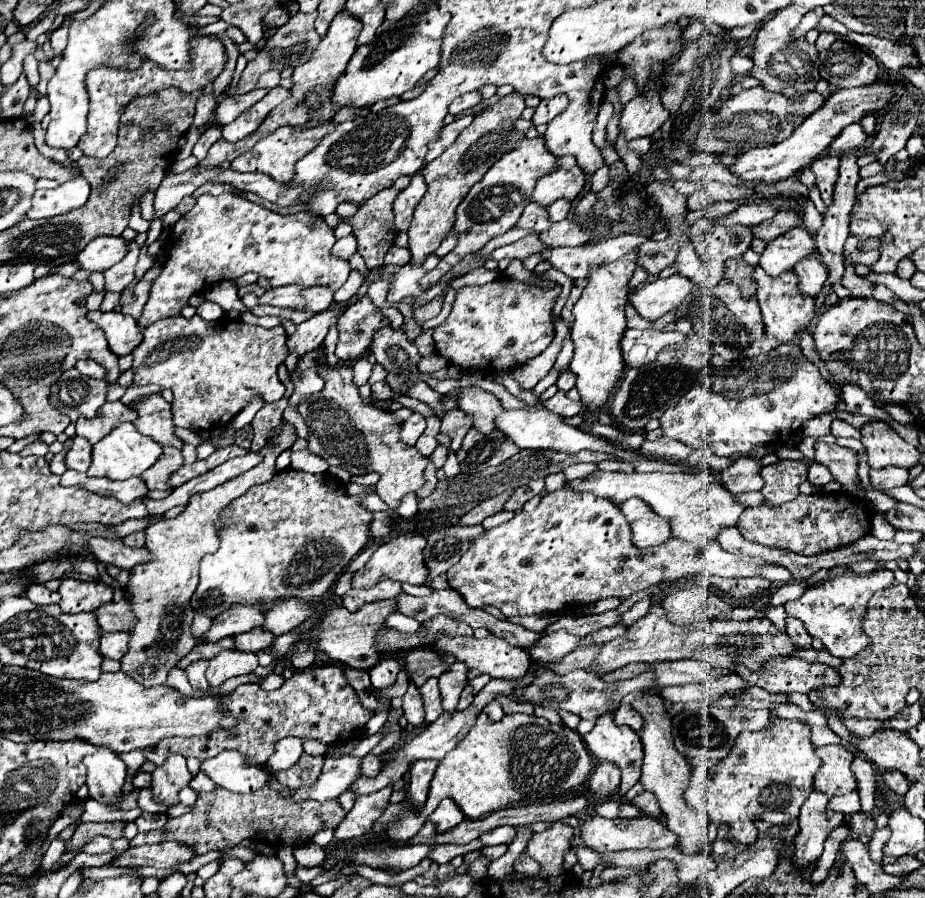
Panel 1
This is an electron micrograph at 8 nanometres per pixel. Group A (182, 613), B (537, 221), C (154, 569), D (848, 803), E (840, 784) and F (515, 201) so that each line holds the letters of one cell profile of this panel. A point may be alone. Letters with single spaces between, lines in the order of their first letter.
A C
B
D
E
F

